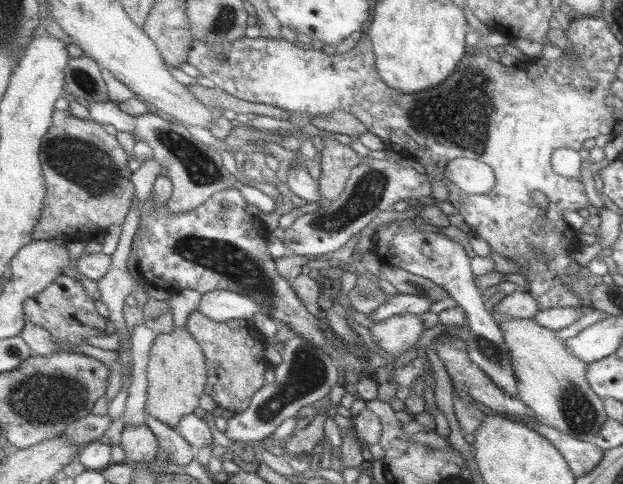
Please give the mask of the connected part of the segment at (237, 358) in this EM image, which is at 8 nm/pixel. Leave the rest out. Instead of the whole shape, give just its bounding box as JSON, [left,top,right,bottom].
[186,310,270,413]

